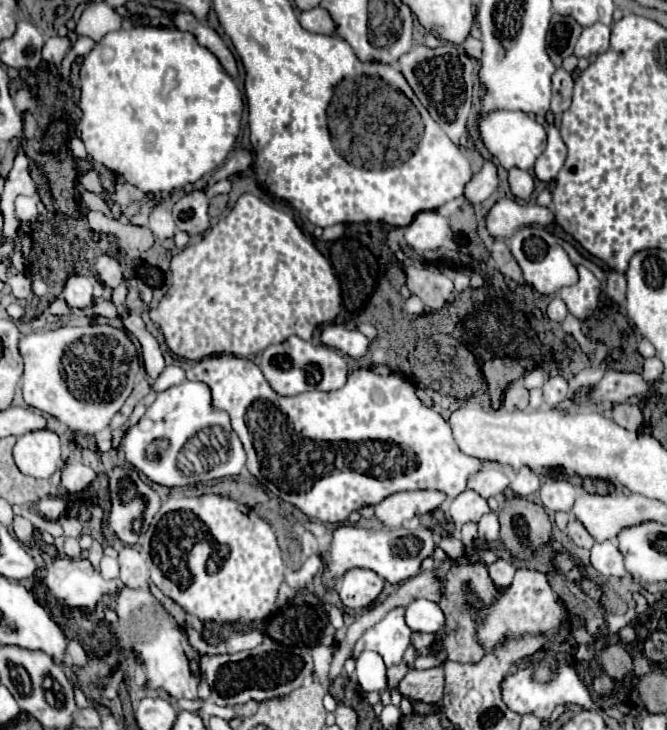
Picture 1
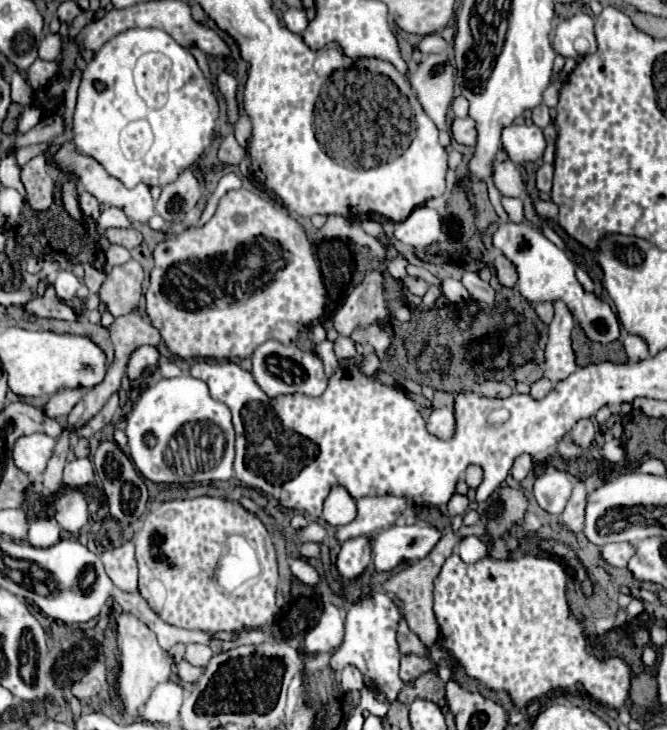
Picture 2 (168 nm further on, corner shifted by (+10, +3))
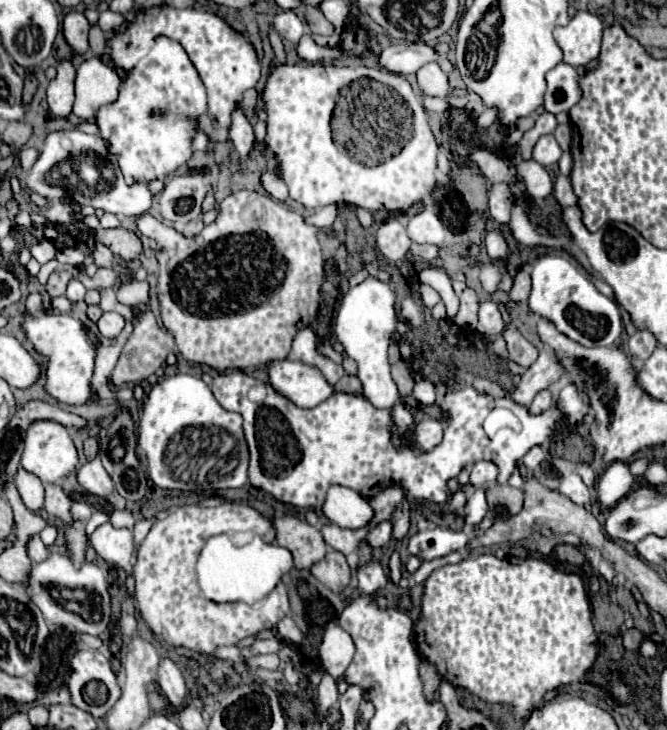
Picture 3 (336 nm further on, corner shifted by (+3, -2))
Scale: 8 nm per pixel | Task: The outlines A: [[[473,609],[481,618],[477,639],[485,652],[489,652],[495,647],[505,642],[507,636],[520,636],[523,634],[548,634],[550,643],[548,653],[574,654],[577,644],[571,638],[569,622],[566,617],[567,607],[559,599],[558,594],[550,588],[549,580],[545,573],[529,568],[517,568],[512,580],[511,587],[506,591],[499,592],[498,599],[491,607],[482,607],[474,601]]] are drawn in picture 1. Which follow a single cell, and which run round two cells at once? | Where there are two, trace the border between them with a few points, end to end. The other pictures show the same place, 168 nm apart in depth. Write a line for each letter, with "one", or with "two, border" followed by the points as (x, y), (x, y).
A: one

